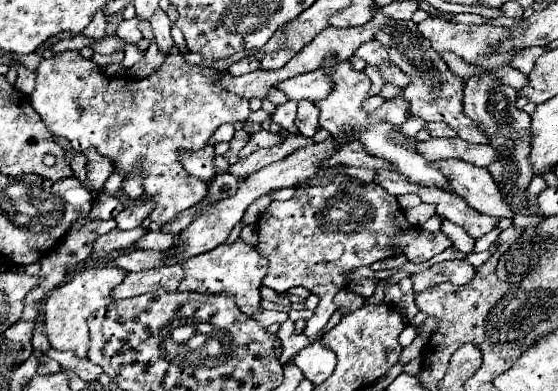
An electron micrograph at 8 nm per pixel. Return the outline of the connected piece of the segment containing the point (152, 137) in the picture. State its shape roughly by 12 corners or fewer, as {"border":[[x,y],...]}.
{"border":[[73,50],[39,64],[31,104],[91,148],[165,224],[207,194],[179,154],[249,100],[167,54],[143,80]]}

